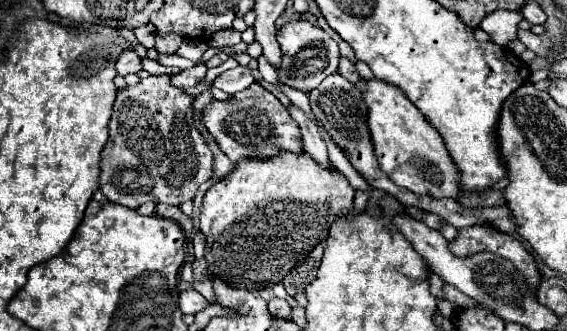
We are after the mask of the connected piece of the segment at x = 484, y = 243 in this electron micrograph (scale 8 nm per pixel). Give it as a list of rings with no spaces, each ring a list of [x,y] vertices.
[[[471,225],[459,229],[457,237],[449,241],[449,251],[455,257],[471,257],[475,253],[495,253],[499,257],[509,259],[519,273],[527,279],[531,291],[537,289],[541,283],[541,273],[533,255],[523,247],[523,243],[507,233],[501,233],[497,227],[491,225]]]

